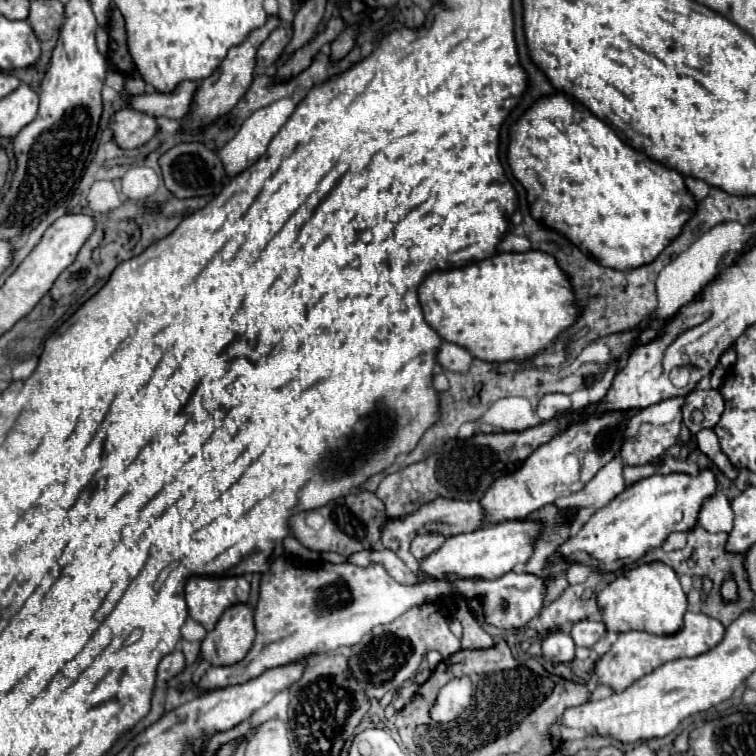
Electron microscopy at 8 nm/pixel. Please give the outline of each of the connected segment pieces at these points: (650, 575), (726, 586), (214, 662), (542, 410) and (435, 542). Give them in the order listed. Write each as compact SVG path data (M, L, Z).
M664 562L642 564L634 570L620 574L612 584L600 590L598 600L602 620L612 632L644 630L658 636L674 634L682 628L682 618L688 608L688 598L682 590L678 574Z
M734 578L724 580L724 584L722 584L722 588L720 588L720 594L722 594L722 600L724 600L724 602L736 602L736 600L738 600L736 580L734 580Z
M248 604L228 608L216 628L206 634L200 646L200 656L210 666L232 666L240 662L256 638L252 610Z
M556 392L556 394L546 394L546 396L542 396L540 402L538 402L536 412L538 412L540 420L550 420L552 416L558 416L558 414L562 414L562 412L568 412L570 408L572 408L572 406L570 406L570 396Z
M416 536L410 546L410 554L418 562L422 562L428 554L440 550L444 546L444 542L446 542L446 538L442 538L442 536Z

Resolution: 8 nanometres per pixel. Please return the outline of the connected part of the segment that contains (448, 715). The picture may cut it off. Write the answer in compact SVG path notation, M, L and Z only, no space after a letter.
M468 676L454 678L438 692L434 706L430 708L430 716L434 722L440 724L452 722L472 706L472 698L474 698L472 680Z

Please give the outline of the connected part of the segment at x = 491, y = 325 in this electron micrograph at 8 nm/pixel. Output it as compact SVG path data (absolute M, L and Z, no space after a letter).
M530 250L522 254L500 252L492 258L478 260L456 270L432 272L432 276L428 276L418 288L418 296L428 324L436 328L436 332L440 332L446 342L468 348L468 352L484 362L528 360L544 352L552 342L556 342L558 336L568 330L582 314L582 308L576 306L568 274L560 268L552 254L540 250Z

